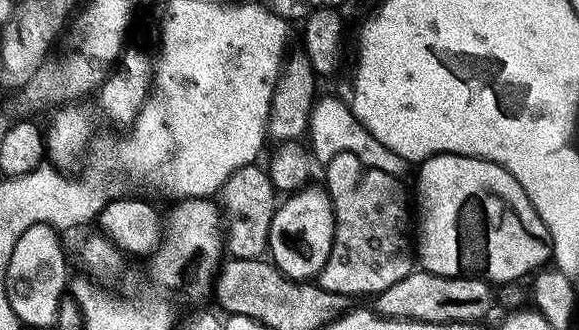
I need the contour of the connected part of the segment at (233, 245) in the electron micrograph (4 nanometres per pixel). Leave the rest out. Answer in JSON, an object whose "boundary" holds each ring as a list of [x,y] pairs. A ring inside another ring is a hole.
{"boundary":[[[256,163],[243,166],[227,178],[219,193],[219,207],[223,213],[223,244],[235,260],[255,260],[266,255],[269,248],[271,218],[279,203],[268,171]]]}

